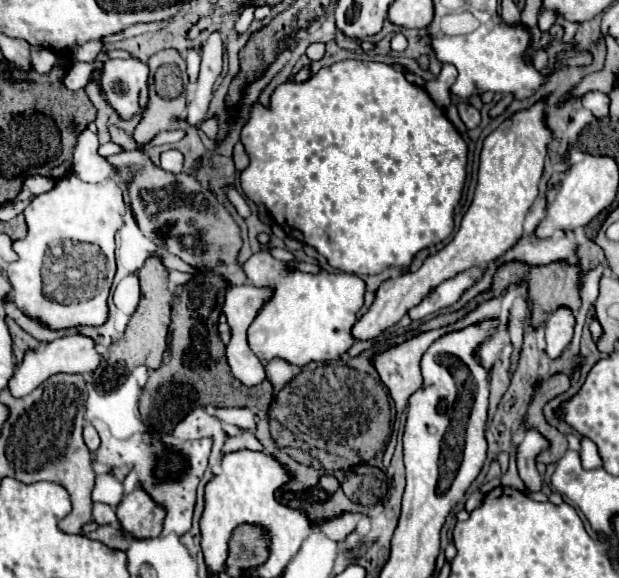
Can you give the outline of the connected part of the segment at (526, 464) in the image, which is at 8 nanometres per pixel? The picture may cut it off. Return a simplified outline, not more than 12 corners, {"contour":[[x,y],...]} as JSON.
{"contour":[[536,430],[513,433],[518,472],[528,492],[540,492],[534,458],[548,444]]}

